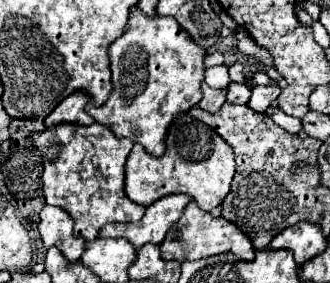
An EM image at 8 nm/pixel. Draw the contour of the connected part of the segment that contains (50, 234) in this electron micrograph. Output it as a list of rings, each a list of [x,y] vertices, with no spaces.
[[[46,205],[42,209],[38,231],[44,241],[44,247],[46,249],[58,247],[66,257],[66,261],[76,263],[84,253],[86,241],[82,241],[80,237],[74,237],[72,227],[74,227],[74,221],[70,221],[70,215],[64,209],[58,209],[52,205]]]

